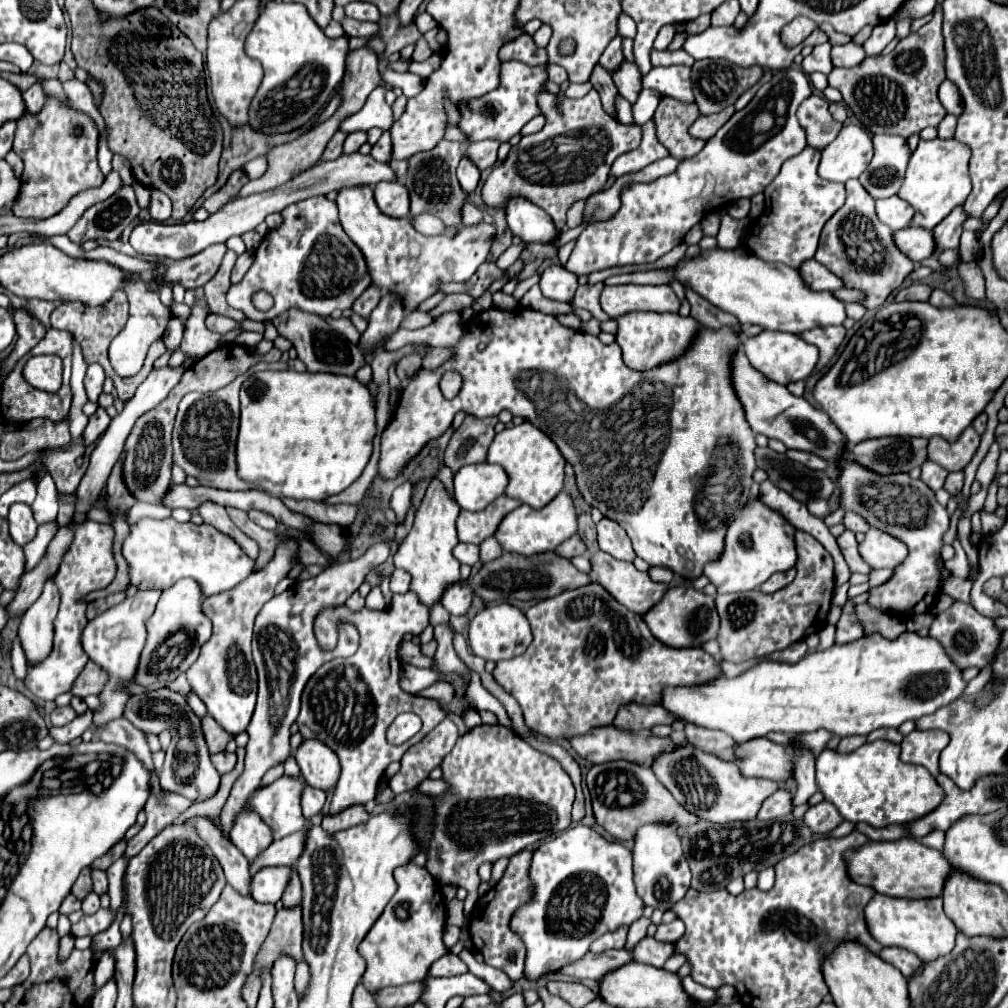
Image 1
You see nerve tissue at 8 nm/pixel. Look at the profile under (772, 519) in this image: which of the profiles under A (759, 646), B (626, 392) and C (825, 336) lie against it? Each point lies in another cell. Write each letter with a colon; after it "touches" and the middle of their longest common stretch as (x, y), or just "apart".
A: touches (737, 592)
B: touches (724, 537)
C: apart

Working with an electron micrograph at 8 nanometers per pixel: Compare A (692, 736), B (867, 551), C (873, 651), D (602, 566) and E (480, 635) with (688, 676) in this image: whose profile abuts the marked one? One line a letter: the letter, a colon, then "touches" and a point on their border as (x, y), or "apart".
A: apart
B: apart
C: touches (686, 686)
D: touches (615, 598)
E: touches (527, 646)

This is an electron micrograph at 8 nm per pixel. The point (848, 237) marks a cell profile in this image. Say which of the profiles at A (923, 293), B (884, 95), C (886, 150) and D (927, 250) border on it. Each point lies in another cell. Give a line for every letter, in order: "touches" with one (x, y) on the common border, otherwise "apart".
A: touches (899, 288)
B: apart
C: touches (865, 189)
D: touches (901, 250)

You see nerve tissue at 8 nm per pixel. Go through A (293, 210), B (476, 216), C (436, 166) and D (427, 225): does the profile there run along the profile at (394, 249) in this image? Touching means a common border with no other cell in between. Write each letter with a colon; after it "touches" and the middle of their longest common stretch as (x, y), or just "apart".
A: touches (353, 241)
B: touches (475, 224)
C: touches (455, 234)
D: touches (420, 231)

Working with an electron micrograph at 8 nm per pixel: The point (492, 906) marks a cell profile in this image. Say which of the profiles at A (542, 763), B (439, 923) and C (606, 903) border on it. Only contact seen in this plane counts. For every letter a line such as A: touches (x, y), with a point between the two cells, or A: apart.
A: touches (520, 851)
B: apart
C: touches (525, 956)

